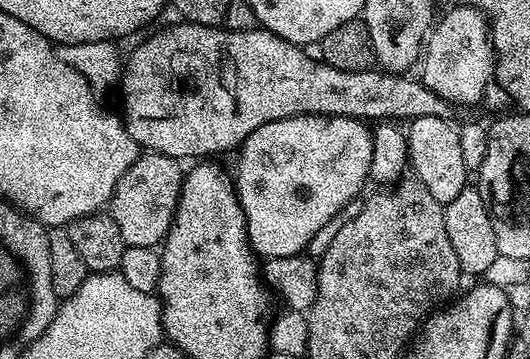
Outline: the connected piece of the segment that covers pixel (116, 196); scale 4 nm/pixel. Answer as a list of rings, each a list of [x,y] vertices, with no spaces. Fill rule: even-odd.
[[[145,151],[130,168],[118,178],[110,201],[110,214],[118,222],[118,230],[127,246],[156,248],[163,245],[172,221],[176,218],[176,203],[185,173],[180,172],[181,161],[161,152]]]

